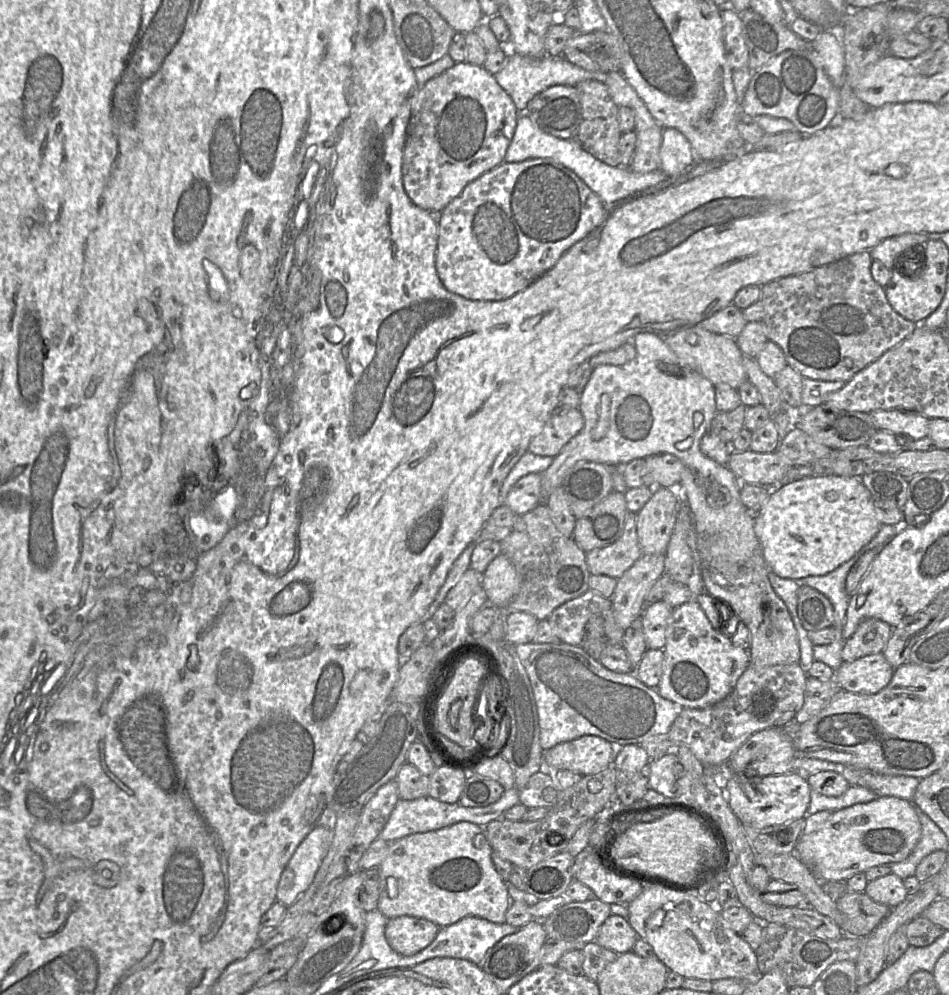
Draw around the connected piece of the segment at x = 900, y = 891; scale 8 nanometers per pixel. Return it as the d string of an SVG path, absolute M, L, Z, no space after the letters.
M893 873L868 882L864 893L889 908L899 905L908 895L903 880Z

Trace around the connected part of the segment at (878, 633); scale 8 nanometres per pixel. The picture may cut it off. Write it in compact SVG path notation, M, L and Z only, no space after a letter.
M876 618L862 620L853 635L844 641L842 660L851 662L866 655L882 653L892 629L888 623Z

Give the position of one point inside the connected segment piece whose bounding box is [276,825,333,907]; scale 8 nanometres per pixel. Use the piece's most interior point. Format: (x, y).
(298, 875)

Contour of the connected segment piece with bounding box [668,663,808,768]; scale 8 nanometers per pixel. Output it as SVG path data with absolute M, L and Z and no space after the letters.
M750 663L738 679L733 691L725 699L704 709L683 708L668 732L671 750L674 746L687 745L705 768L726 765L735 751L751 735L795 718L804 704L807 676L800 663L768 667L757 667Z

